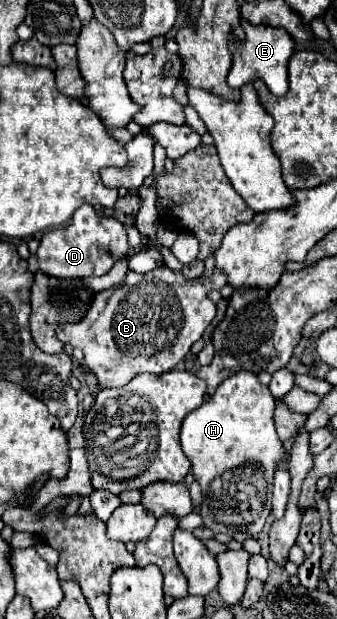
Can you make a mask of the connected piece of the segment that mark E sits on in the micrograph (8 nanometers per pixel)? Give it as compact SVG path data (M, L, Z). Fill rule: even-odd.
M241 21L241 29L245 31L245 39L231 37L231 41L229 41L229 51L231 51L231 59L233 59L233 65L227 73L229 87L239 89L241 85L255 81L259 77L265 81L265 85L269 87L269 91L273 95L277 95L277 97L285 95L289 89L287 63L295 51L293 37L289 37L289 33L285 29L271 27L271 25L251 25L249 21Z

